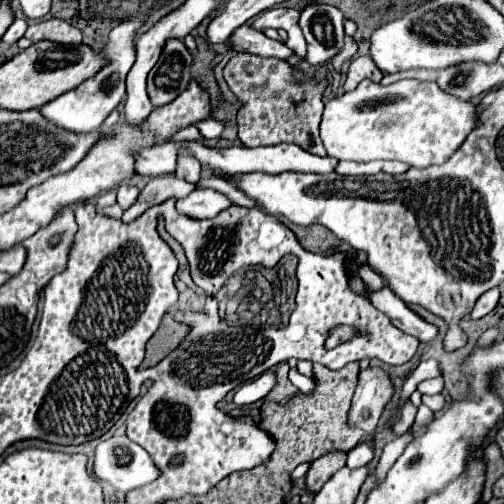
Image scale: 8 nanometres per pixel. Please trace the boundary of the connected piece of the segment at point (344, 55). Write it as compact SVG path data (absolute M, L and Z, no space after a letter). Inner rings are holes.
M346 35L344 37L344 46L340 50L340 52L332 59L332 65L334 69L340 73L341 72L341 66L342 64L349 59L349 57L352 57L357 52L357 44L356 41L354 41L354 37L350 37L350 35Z

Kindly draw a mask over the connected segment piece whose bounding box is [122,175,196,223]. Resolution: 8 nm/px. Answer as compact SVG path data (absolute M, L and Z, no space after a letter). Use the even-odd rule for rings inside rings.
M164 175L164 177L156 177L152 179L140 193L138 201L124 211L122 221L130 223L132 219L136 219L138 215L142 215L144 211L148 211L154 205L164 203L166 199L180 199L184 195L188 195L192 189L196 189L194 183L182 181L176 175Z

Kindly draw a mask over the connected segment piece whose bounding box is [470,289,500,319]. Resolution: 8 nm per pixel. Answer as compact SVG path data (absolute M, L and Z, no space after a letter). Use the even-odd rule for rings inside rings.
M498 289L486 291L486 293L476 301L470 317L472 317L472 319L480 319L480 317L488 315L488 313L498 305L498 299L500 299L500 291L498 291Z

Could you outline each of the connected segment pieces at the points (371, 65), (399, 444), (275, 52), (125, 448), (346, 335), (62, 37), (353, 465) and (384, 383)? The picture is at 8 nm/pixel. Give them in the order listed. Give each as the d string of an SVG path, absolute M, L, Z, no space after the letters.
M370 55L356 57L356 59L350 63L350 69L348 69L348 75L346 75L346 81L344 81L344 91L356 89L356 85L358 85L362 79L370 79L370 81L378 83L382 77L384 77L384 73L376 67L376 63L370 59Z
M402 435L402 437L398 437L398 439L390 441L390 443L384 447L384 453L382 453L382 457L380 457L380 463L378 463L378 467L376 467L378 483L384 479L386 471L388 471L388 469L394 465L394 461L396 461L396 459L402 455L404 447L406 447L410 441L412 441L412 435Z
M242 25L234 31L232 39L232 51L246 51L262 57L278 57L278 59L288 59L292 57L292 49L284 41L270 39L258 29L252 29L248 25Z
M112 435L96 447L94 475L118 491L130 491L152 483L160 473L150 455L126 435Z
M340 325L338 327L334 327L332 331L330 331L330 341L329 345L325 345L327 349L332 349L336 347L336 345L340 345L340 343L344 343L346 339L350 339L354 335L354 329L350 329L350 327L346 327L346 329L340 329Z
M48 19L48 21L40 21L36 25L30 25L26 31L26 37L32 43L42 41L42 39L50 39L50 41L64 43L64 45L82 43L82 31L64 19Z
M374 441L372 443L358 443L350 453L348 453L348 469L358 469L366 467L374 459Z
M368 367L360 371L358 387L348 413L348 425L360 427L362 431L376 431L382 411L392 393L394 389L390 377L382 369Z

